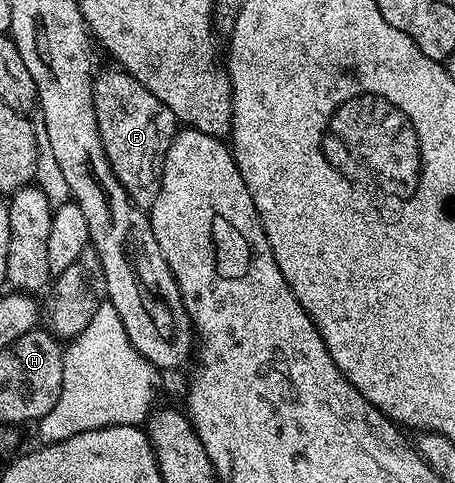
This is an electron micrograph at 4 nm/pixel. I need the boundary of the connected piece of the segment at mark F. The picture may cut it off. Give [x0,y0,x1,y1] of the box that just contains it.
[92,68,178,211]

